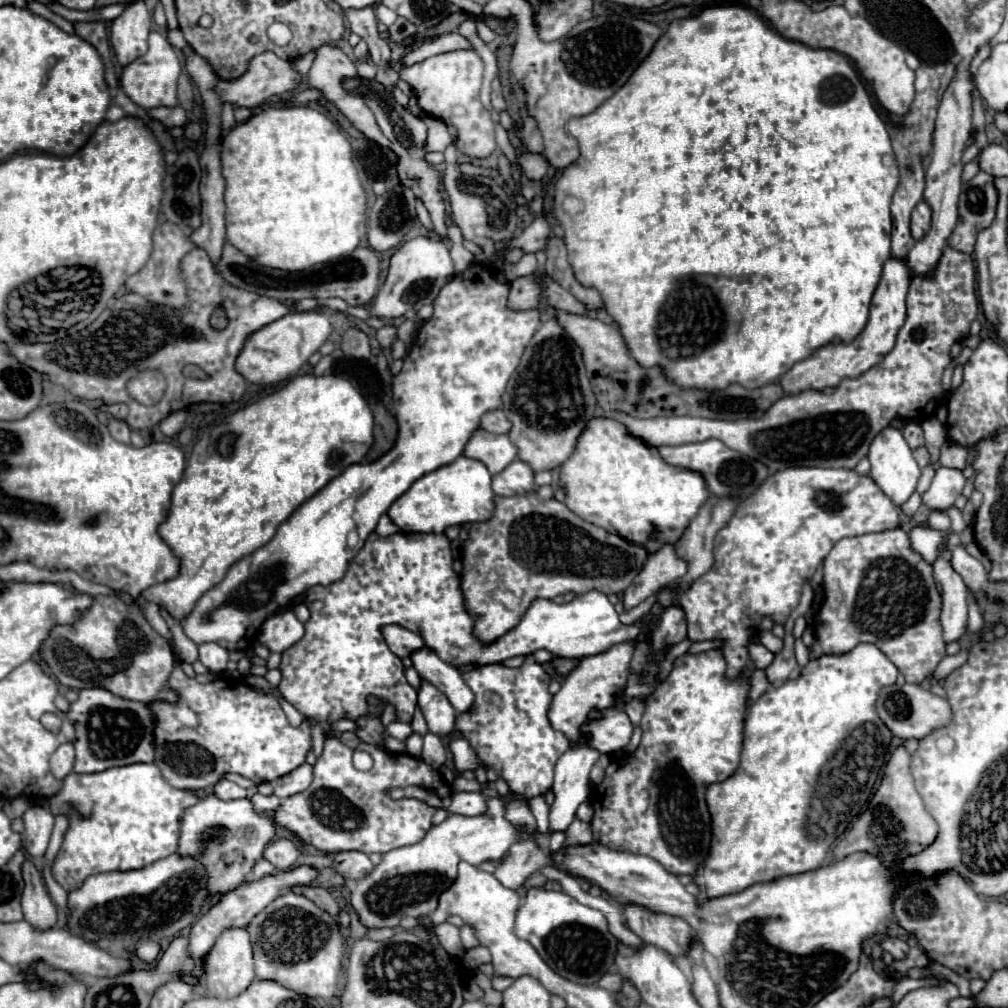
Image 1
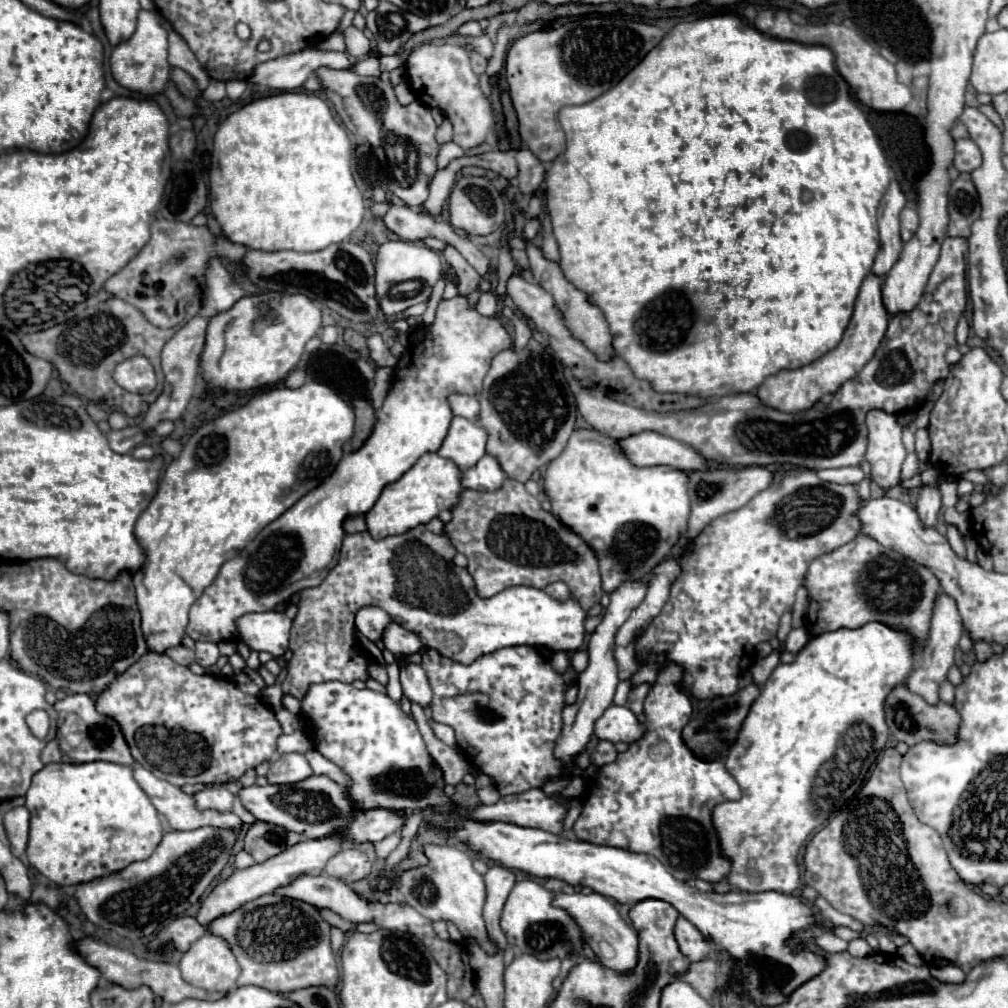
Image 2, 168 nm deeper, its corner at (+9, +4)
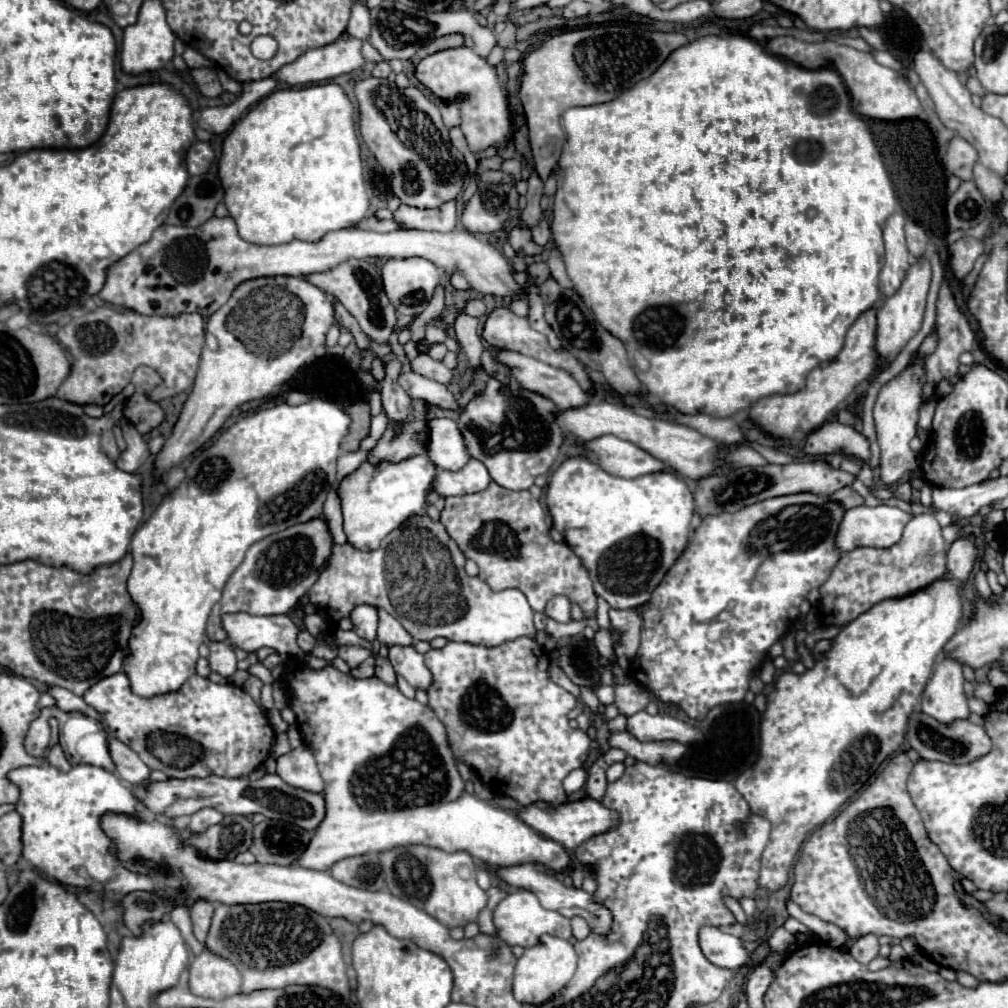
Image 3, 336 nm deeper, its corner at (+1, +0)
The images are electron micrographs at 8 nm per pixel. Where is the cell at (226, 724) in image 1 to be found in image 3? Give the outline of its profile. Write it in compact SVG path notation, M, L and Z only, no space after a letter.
M118 672L94 684L94 688L84 694L84 700L102 714L110 732L118 740L138 752L148 768L160 770L170 778L208 778L212 774L222 778L248 776L268 758L274 744L274 730L262 708L252 700L248 692L234 684L214 684L198 674L192 674L176 692L144 698L130 690L130 680L126 672Z

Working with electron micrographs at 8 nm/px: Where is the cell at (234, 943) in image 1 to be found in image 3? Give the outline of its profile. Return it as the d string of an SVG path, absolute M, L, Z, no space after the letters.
M204 948L190 964L188 984L196 996L222 1000L240 992L242 974L232 960Z

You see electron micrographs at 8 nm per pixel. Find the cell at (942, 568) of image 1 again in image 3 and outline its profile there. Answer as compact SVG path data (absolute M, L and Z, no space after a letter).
M946 654L938 658L934 674L922 694L922 712L946 724L956 718L968 718L970 710L964 696L962 664L958 660Z

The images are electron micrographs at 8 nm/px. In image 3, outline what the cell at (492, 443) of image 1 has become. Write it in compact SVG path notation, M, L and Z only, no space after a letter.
M450 418L430 420L430 452L428 458L442 470L460 470L472 460L458 424Z

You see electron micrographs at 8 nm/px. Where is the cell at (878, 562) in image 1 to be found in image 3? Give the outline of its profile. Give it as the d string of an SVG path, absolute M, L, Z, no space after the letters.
M920 514L904 528L904 536L894 548L854 548L846 552L832 570L830 578L820 586L820 602L826 626L846 626L860 614L884 600L906 598L946 574L948 544L942 538L942 526L932 514Z

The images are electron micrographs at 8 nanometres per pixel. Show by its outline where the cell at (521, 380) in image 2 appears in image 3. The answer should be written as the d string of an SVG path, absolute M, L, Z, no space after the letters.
M490 378L486 392L464 406L458 426L466 436L470 456L486 464L494 482L508 490L528 490L536 476L550 470L560 454L562 442L566 440L566 432L556 420L562 410L538 392L514 388L510 390L510 396L504 396L504 388L508 388L508 384Z

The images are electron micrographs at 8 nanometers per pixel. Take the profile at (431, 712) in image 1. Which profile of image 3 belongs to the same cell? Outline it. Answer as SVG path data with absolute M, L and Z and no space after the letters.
M394 646L390 648L390 664L394 666L396 674L402 676L404 680L408 680L408 684L416 690L428 690L432 684L432 674L424 664L424 656L418 654L412 646L410 648L402 648L402 646Z

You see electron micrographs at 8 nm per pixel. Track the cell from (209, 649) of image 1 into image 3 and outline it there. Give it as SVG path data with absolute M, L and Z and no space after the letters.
M212 642L208 660L210 660L210 668L224 678L236 672L236 656L228 642Z

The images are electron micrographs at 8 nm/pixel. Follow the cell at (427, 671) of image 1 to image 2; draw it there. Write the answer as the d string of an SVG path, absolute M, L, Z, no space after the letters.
M390 622L386 626L386 632L382 634L382 642L392 654L416 654L422 648L420 638L396 622Z

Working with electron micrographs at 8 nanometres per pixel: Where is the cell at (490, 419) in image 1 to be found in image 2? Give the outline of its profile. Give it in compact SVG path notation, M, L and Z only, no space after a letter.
M454 394L450 396L450 408L456 416L468 418L468 420L478 420L478 412L480 412L480 404L478 398L474 396L466 396L466 394Z

